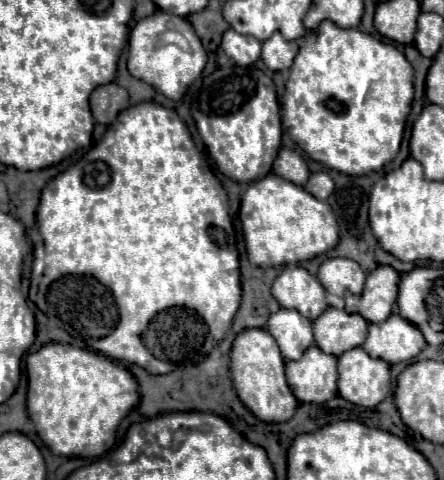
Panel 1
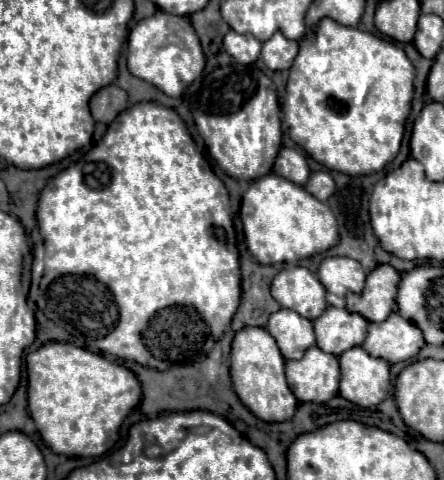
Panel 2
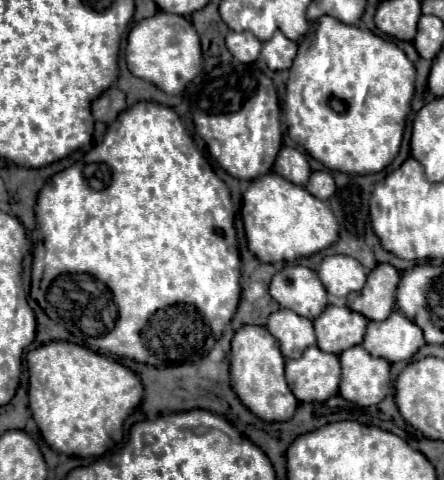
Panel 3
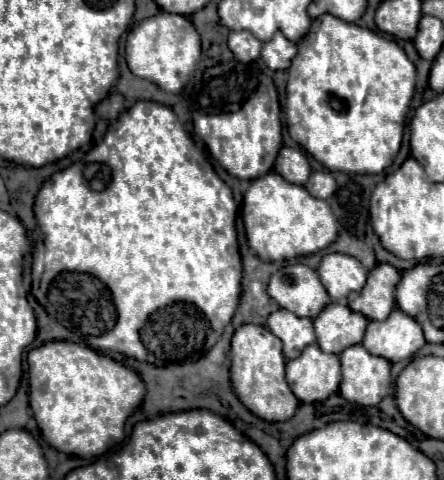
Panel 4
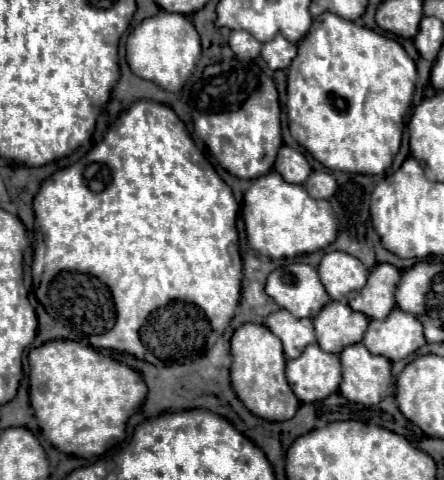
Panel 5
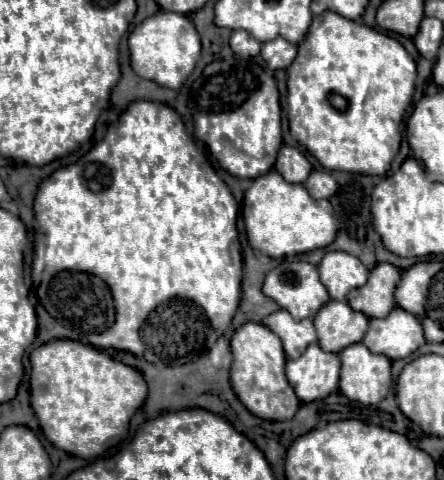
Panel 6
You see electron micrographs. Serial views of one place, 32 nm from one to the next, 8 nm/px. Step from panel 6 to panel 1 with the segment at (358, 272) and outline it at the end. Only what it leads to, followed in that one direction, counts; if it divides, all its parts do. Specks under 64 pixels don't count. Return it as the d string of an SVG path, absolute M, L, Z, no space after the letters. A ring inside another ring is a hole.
M328 258L320 264L318 280L324 284L326 292L344 296L346 292L360 294L364 288L366 274L358 262L350 258Z

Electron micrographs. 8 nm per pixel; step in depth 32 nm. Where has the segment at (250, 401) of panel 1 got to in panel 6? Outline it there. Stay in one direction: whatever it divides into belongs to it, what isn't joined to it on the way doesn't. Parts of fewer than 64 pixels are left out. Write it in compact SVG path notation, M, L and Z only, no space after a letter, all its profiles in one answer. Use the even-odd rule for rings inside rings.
M248 322L234 332L232 354L234 354L234 362L230 368L230 382L240 402L258 418L290 420L296 414L300 400L284 376L286 356L280 338L264 324Z

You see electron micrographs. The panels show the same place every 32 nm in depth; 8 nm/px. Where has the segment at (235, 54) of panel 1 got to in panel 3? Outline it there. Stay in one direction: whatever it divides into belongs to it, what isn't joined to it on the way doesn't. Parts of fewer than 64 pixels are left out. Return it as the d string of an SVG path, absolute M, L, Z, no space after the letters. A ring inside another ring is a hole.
M228 32L226 46L238 62L250 64L260 56L262 42L256 40L256 36L252 36L250 32Z

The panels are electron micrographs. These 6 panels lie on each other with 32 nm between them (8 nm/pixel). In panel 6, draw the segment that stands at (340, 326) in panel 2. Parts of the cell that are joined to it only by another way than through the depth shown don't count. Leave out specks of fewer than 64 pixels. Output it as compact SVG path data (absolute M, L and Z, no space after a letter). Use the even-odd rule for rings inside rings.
M330 300L314 316L318 344L326 352L340 352L348 344L356 344L368 330L368 316L350 308L348 302Z

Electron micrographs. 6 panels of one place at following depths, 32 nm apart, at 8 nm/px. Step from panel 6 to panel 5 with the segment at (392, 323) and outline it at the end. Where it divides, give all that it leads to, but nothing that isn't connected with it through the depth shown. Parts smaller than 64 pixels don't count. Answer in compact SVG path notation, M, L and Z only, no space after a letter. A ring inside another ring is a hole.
M394 308L384 320L370 320L362 344L372 352L386 356L388 360L404 360L426 344L422 324L416 316Z

